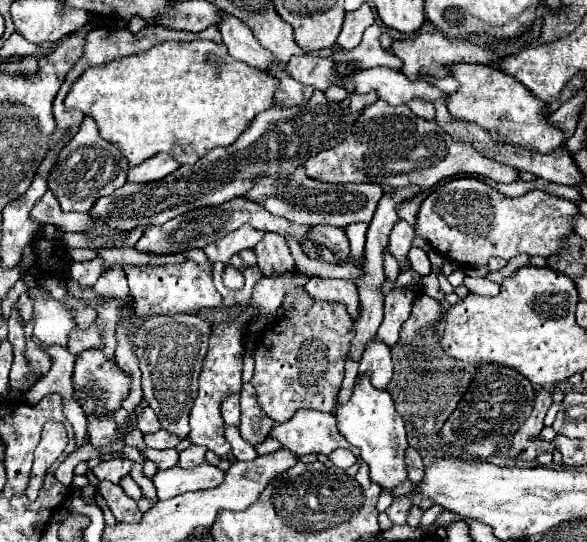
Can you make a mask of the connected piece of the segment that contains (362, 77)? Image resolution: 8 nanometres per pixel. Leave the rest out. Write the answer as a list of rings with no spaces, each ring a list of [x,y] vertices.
[[[392,68],[360,70],[352,74],[350,80],[356,84],[356,94],[376,90],[380,98],[390,102],[392,106],[406,104],[412,98],[424,98],[428,102],[436,102],[438,98],[442,98],[444,102],[448,102],[448,94],[430,86],[426,80],[408,80],[402,72]]]

